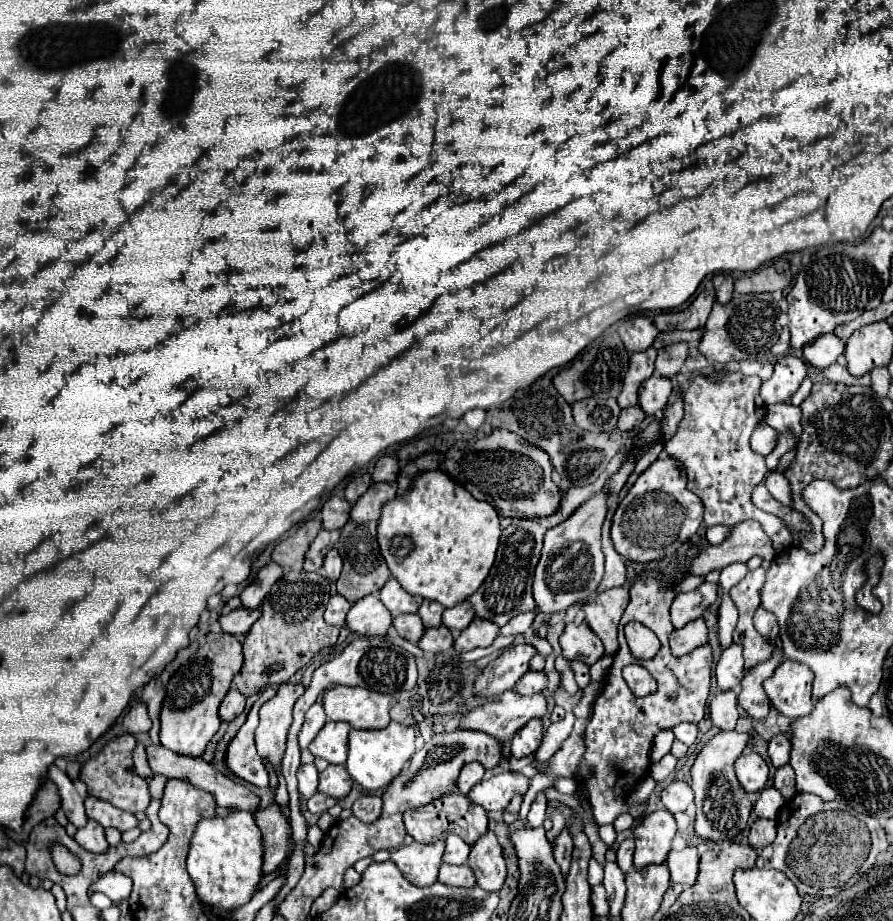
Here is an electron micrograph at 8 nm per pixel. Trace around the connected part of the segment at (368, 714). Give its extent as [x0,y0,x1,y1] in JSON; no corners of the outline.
[322,685,394,729]

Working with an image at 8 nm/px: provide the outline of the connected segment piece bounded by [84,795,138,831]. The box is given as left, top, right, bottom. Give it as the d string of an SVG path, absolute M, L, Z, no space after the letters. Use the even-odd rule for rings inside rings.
M92 795L86 797L84 803L86 803L86 815L98 821L102 827L116 827L120 831L128 831L138 825L138 819L132 813L122 811L110 803L104 803Z

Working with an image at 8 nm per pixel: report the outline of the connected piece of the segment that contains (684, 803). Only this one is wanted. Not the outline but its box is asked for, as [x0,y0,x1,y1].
[662,781,694,813]

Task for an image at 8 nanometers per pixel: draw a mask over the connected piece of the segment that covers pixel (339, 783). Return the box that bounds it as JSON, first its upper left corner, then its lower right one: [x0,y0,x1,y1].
[318,765,352,799]

